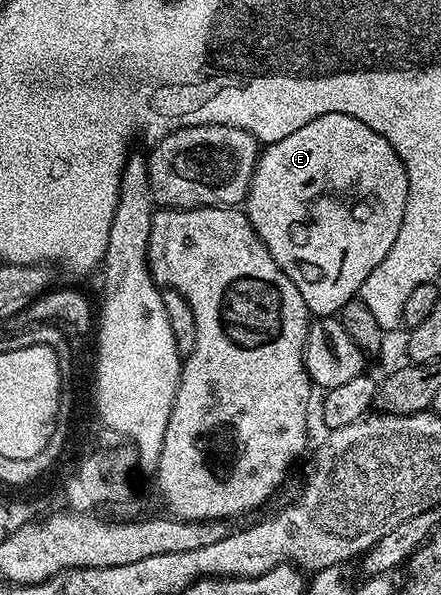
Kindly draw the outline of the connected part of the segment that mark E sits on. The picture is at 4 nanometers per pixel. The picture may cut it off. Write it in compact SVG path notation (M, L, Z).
M323 113L283 141L268 144L257 156L257 168L243 204L255 233L259 233L279 269L299 289L299 297L313 317L336 316L347 301L358 298L371 269L391 253L406 209L407 169L403 169L399 153L391 149L387 137L379 137L371 125L363 125L347 113Z

